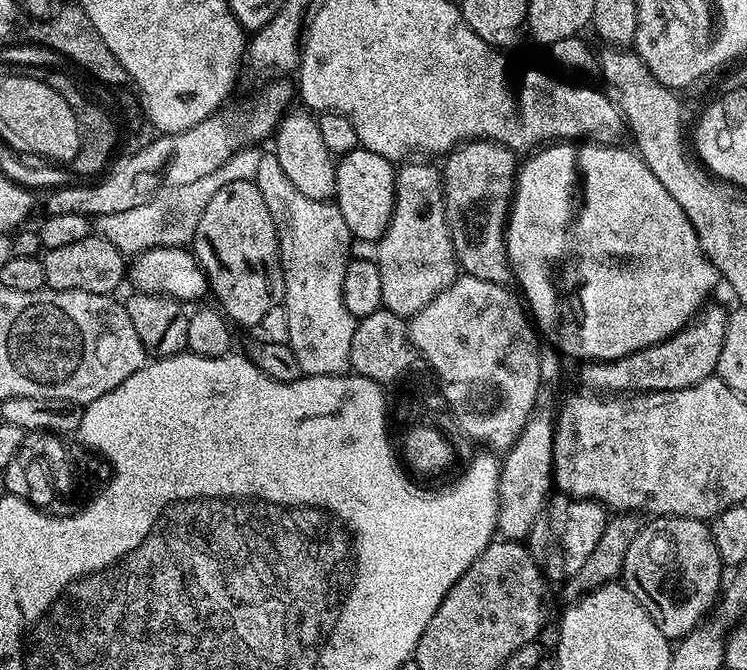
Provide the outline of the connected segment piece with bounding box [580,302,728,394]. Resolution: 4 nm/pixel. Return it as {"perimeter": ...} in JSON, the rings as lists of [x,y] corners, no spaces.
{"perimeter":[[[715,302],[709,303],[681,332],[654,346],[646,346],[617,360],[585,363],[581,367],[584,369],[580,372],[580,380],[588,387],[585,389],[600,394],[665,392],[694,386],[715,373],[718,354],[722,354],[722,338],[726,338],[727,321],[726,308]]]}

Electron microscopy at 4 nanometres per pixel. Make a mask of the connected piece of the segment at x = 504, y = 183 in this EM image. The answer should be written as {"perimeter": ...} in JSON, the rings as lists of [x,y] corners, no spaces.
{"perimeter":[[[478,140],[453,149],[447,160],[442,168],[444,204],[457,265],[469,276],[505,285],[513,279],[505,249],[505,230],[515,193],[517,155],[500,143]]]}

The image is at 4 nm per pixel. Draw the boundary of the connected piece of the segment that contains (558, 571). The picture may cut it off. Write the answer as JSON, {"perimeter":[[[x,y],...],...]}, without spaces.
{"perimeter":[[[556,494],[544,505],[544,510],[534,522],[532,533],[527,536],[528,549],[544,571],[549,581],[567,582],[582,566],[586,566],[586,558],[594,554],[594,546],[598,546],[598,538],[602,538],[602,530],[606,530],[609,509],[594,500],[578,500],[574,496]]]}

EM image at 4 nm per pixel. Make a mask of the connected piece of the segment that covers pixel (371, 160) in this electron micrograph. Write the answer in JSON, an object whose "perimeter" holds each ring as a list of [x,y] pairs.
{"perimeter":[[[362,147],[339,157],[334,203],[342,210],[342,218],[346,218],[346,226],[350,226],[357,241],[378,242],[384,236],[396,201],[396,173],[393,161]]]}

